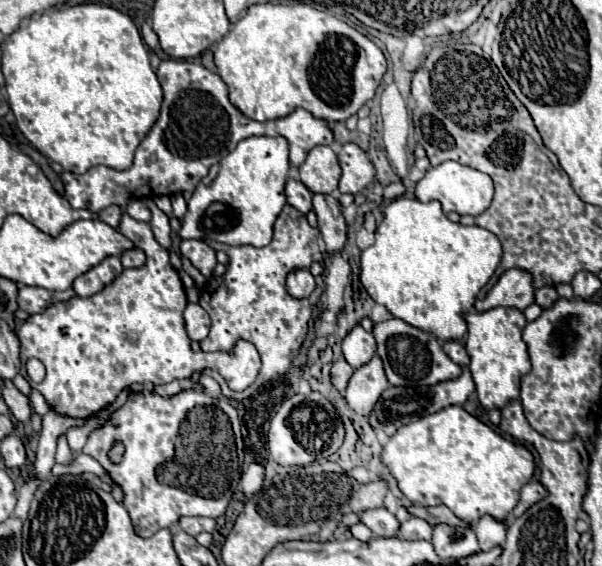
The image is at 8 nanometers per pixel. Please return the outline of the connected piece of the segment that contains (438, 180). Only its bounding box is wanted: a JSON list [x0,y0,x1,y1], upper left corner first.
[416,160,494,216]

